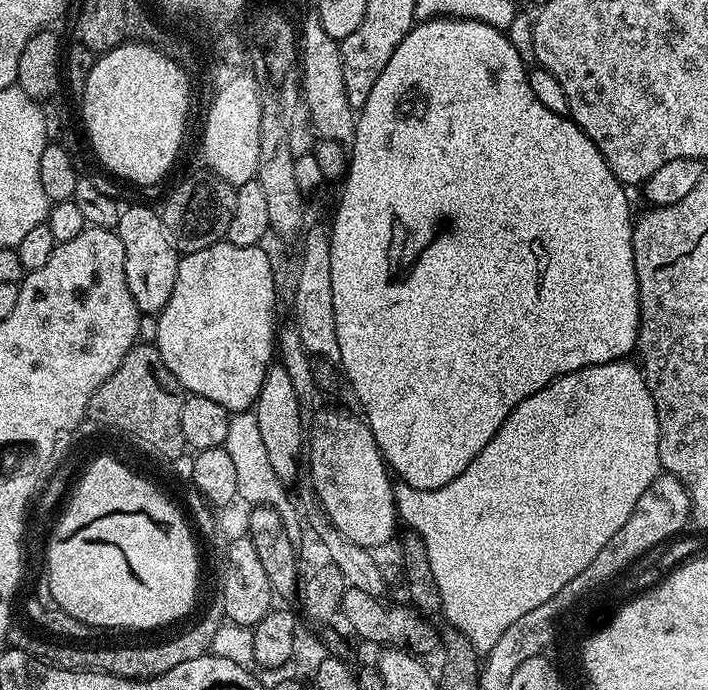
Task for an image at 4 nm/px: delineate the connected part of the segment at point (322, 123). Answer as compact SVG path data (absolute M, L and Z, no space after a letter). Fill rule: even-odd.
M314 2L308 3L304 18L300 20L301 69L300 85L304 104L308 106L312 124L319 135L340 136L340 140L354 142L356 137L357 113L346 99L342 73L342 58L339 41L330 37L319 21L319 13Z

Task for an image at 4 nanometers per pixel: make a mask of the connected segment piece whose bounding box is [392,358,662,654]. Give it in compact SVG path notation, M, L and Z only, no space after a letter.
M631 359L611 360L605 364L586 366L582 370L574 370L565 376L557 376L542 390L530 394L502 422L498 434L454 478L454 482L446 482L446 486L438 486L438 490L418 490L410 486L405 480L397 479L392 486L394 502L396 503L396 515L401 521L408 523L411 531L417 532L426 546L426 558L430 558L430 570L434 574L434 582L438 582L438 594L442 594L442 606L440 612L447 623L453 624L459 632L466 634L466 638L476 647L477 653L487 654L502 638L502 633L509 628L522 614L542 606L542 602L550 602L570 578L578 578L594 558L598 558L598 550L626 526L626 518L634 514L634 506L638 506L638 498L646 494L657 476L661 475L660 466L660 427L658 426L658 414L654 406L654 398L644 381L643 371Z

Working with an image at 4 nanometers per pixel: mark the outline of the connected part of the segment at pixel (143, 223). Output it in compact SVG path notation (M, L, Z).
M132 204L120 213L120 220L114 229L116 237L124 247L126 262L126 286L134 298L136 308L141 314L159 314L170 302L170 293L174 291L174 278L178 278L180 256L168 231L164 228L164 218L159 211L147 208L144 204Z

